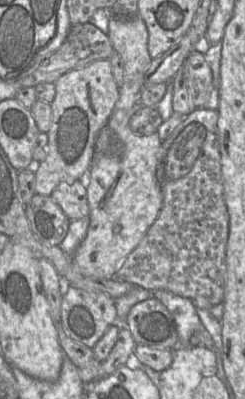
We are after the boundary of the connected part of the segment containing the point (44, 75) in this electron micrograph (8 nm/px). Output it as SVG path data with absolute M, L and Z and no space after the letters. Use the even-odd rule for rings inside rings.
M91 23L72 25L60 48L41 61L31 73L19 80L20 88L35 87L41 83L55 83L63 74L95 60L109 59L113 53L114 48L110 38L98 27Z

